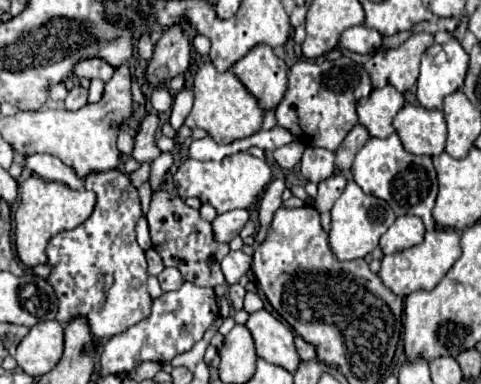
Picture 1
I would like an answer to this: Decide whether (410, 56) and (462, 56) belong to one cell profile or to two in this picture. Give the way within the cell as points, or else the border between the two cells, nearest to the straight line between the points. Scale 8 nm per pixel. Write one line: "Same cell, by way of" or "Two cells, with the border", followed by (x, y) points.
Two cells, with the border (413, 91), (416, 87), (418, 77), (420, 76), (420, 65), (422, 57), (424, 56), (424, 53), (426, 53), (426, 51), (435, 43)

